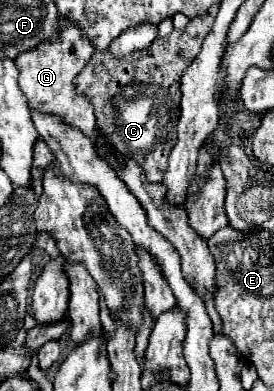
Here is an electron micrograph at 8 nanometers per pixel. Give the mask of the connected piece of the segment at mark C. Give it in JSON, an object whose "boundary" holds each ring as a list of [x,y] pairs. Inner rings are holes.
{"boundary":[[[213,16],[189,20],[185,30],[173,30],[169,36],[157,36],[149,48],[115,58],[109,50],[95,50],[81,74],[75,78],[77,94],[87,96],[95,106],[97,126],[123,152],[123,156],[139,162],[149,182],[159,184],[165,174],[169,150],[177,142],[179,118],[179,80],[183,70],[201,50],[203,38],[213,26]],[[127,92],[127,98],[123,96]]]}

